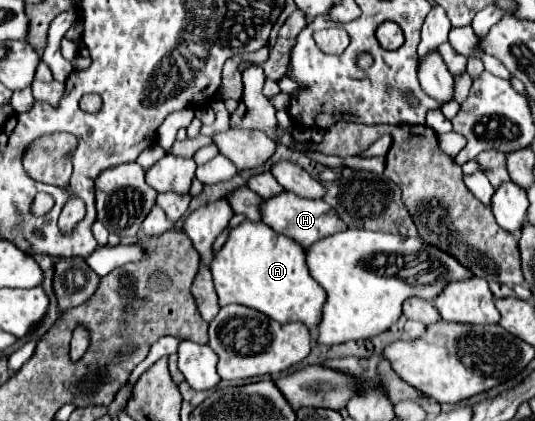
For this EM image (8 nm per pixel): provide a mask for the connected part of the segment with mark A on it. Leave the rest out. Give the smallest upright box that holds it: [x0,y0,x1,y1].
[211,220,327,334]

